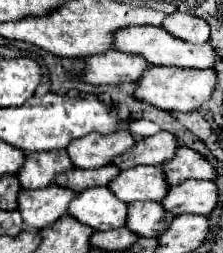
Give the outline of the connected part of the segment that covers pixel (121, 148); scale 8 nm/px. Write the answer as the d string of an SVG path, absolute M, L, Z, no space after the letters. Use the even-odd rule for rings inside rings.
M115 132L115 136L85 136L83 140L73 140L67 146L71 162L75 168L103 168L113 164L113 160L129 152L137 140L129 132Z

